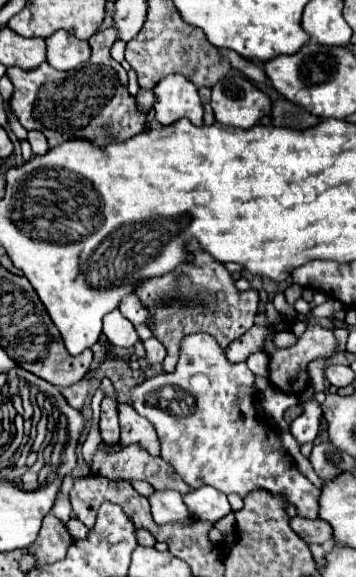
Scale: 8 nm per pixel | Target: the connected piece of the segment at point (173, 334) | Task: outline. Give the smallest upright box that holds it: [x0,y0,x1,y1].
[136,242,260,372]

